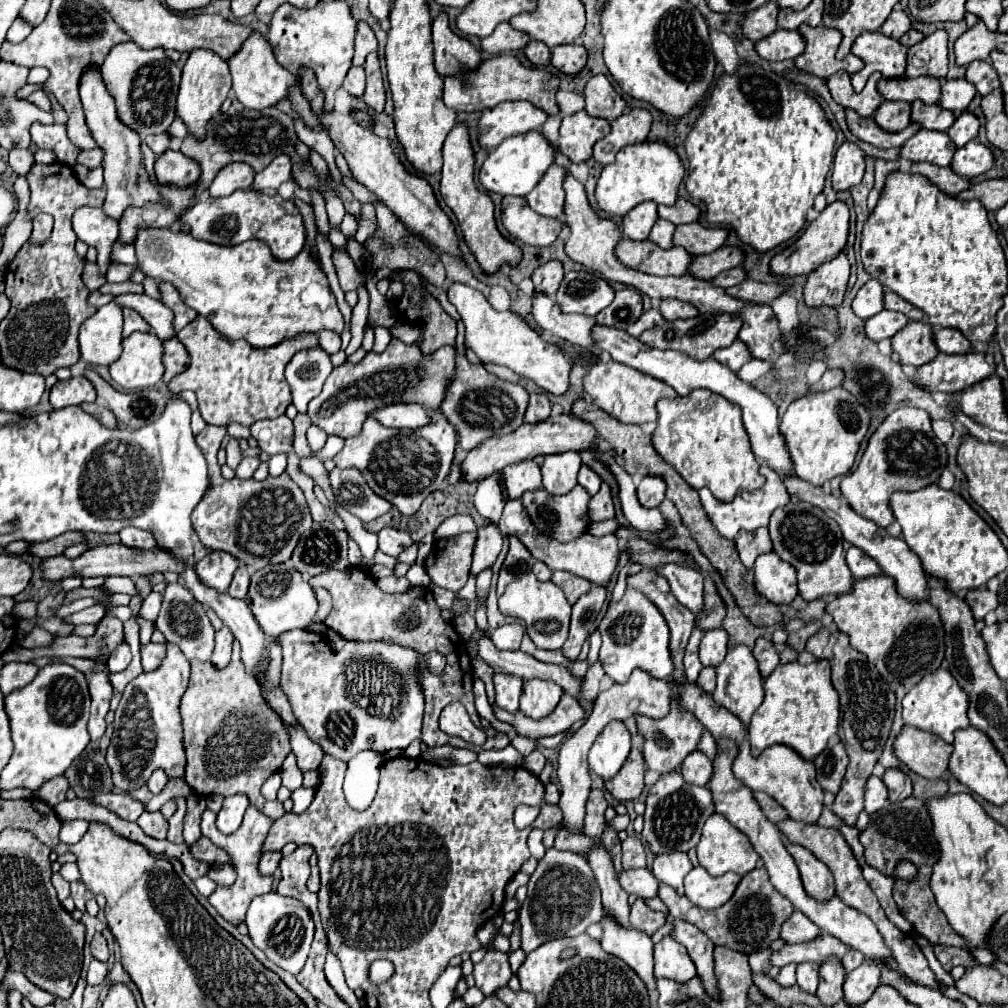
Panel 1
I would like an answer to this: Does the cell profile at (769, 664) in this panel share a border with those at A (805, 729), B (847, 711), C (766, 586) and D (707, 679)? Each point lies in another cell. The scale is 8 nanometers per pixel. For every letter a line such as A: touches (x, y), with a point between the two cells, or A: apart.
A: touches (771, 671)
B: apart
C: apart
D: apart

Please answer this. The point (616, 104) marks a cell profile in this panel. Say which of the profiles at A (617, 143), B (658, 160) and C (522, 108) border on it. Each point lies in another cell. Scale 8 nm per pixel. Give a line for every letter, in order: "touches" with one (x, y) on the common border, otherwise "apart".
A: touches (619, 115)
B: apart
C: apart

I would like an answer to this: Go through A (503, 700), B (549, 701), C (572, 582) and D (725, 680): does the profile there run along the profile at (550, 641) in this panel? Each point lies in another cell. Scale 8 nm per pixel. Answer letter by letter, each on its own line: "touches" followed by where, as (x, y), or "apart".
A: apart
B: apart
C: touches (562, 591)
D: apart

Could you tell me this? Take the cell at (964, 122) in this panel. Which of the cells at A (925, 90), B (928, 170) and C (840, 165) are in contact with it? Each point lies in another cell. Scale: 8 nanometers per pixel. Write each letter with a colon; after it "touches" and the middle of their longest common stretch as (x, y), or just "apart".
A: apart
B: apart
C: apart

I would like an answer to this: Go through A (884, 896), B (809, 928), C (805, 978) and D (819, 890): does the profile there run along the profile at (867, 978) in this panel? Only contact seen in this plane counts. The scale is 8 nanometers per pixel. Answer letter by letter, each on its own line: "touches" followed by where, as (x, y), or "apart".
A: apart
B: apart
C: apart
D: apart

